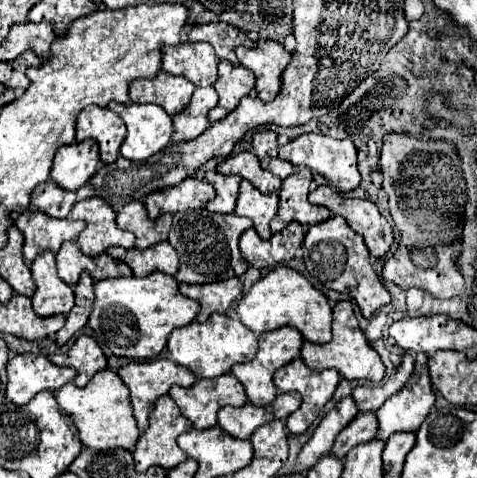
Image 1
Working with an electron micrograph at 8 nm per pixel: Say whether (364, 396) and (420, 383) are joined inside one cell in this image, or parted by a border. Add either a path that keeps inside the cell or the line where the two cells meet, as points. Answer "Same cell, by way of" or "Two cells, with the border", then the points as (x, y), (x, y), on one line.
Two cells, with the border (376, 412), (379, 408), (382, 408), (382, 405), (394, 393), (401, 391), (402, 387), (406, 386), (408, 379), (413, 374), (415, 365), (414, 355)

